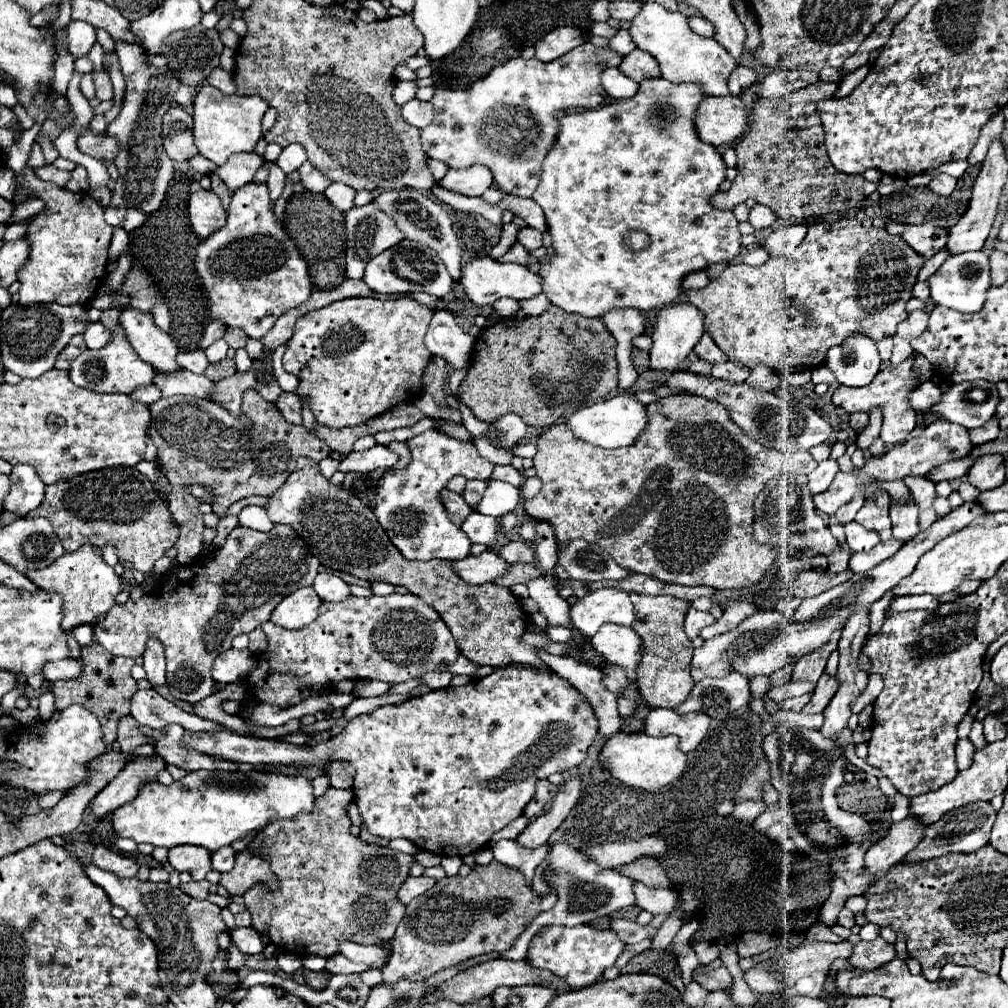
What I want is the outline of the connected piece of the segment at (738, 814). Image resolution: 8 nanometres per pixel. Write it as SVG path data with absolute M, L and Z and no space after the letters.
M745 801L745 803L739 803L735 805L733 809L733 819L737 821L755 821L755 817L765 809L765 803L757 803L757 801Z

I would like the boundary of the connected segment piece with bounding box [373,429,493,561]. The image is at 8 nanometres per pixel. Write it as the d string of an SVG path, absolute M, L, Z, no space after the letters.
M429 429L407 441L411 461L405 469L389 469L379 477L377 483L377 505L375 515L391 543L401 551L403 557L411 561L431 561L431 559L465 559L469 555L471 541L465 533L455 527L441 501L441 491L447 481L455 475L467 479L489 479L493 463L479 455L471 441L459 441L441 433L439 429Z

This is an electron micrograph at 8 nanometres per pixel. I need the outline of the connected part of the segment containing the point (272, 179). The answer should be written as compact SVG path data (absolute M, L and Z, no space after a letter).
M267 163L267 165L269 165L269 177L267 177L269 195L271 195L271 201L277 201L285 189L285 175L275 163Z

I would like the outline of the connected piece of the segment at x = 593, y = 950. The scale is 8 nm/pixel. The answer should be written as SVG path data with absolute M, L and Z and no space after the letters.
M549 925L533 937L529 945L527 961L533 967L553 971L555 975L565 979L571 987L581 989L599 981L603 971L615 965L621 951L623 951L623 941L609 929L595 929L591 925L575 925L575 927Z

